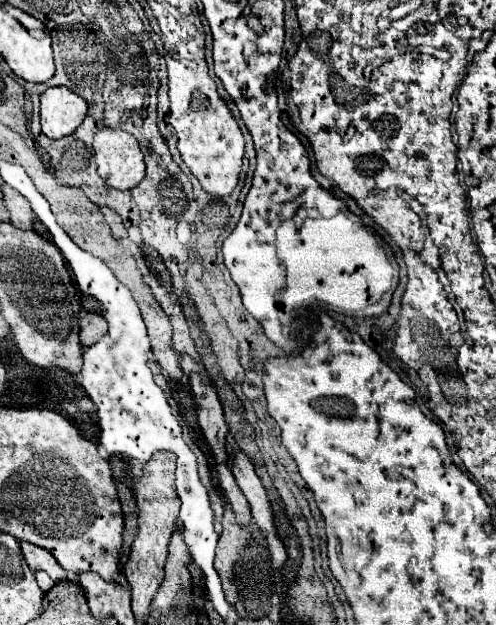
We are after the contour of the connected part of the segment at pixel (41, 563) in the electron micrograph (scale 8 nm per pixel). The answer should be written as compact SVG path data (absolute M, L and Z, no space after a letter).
M21 543L21 551L25 555L25 561L27 565L33 569L33 571L45 571L53 583L59 583L59 579L65 579L65 571L63 567L59 567L59 563L55 561L55 557L43 549L43 547L35 547L31 543Z

